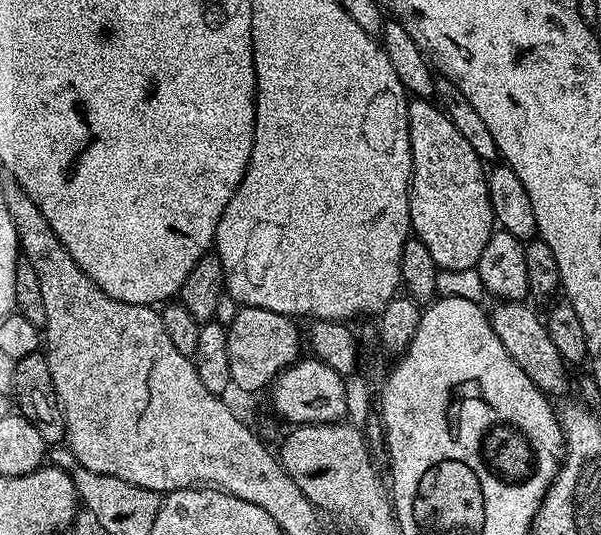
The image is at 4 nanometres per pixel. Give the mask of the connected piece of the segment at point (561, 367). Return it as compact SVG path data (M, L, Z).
M526 301L522 302L499 302L495 307L490 307L489 317L493 332L497 332L497 340L505 344L505 352L517 360L521 372L537 384L537 388L548 396L563 394L567 390L568 363L563 361L561 352L557 352L557 344L549 336L544 319L539 318L527 307Z

